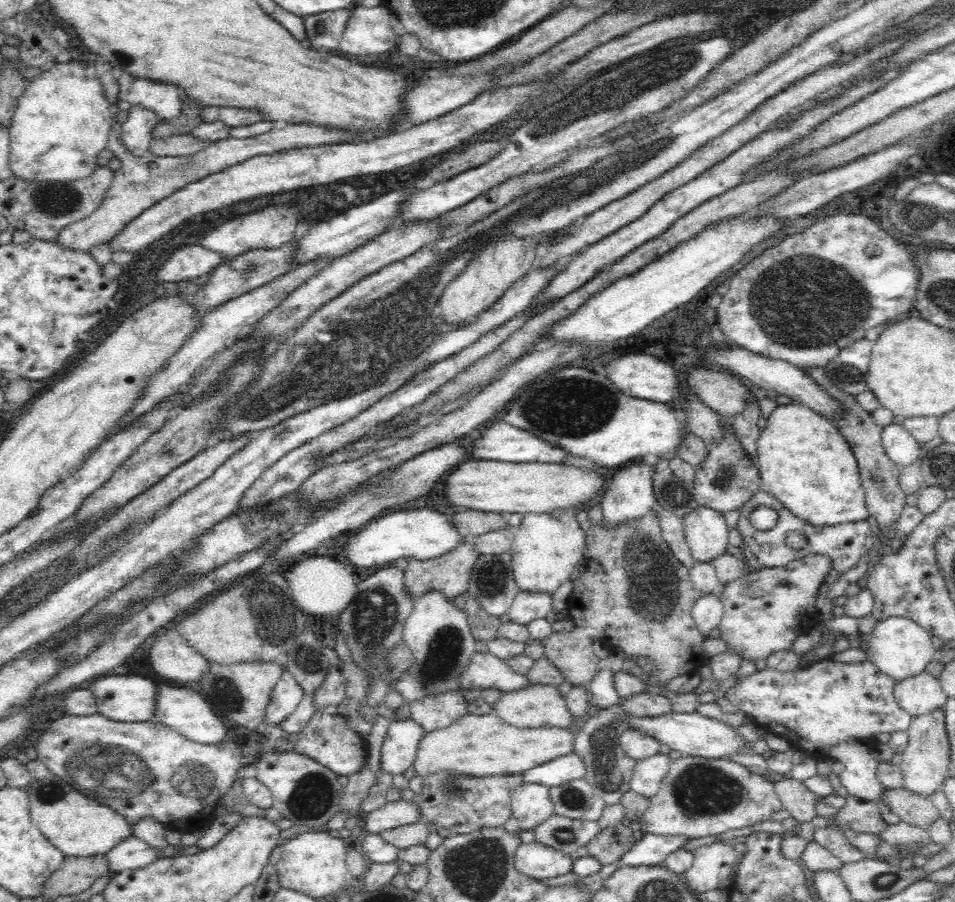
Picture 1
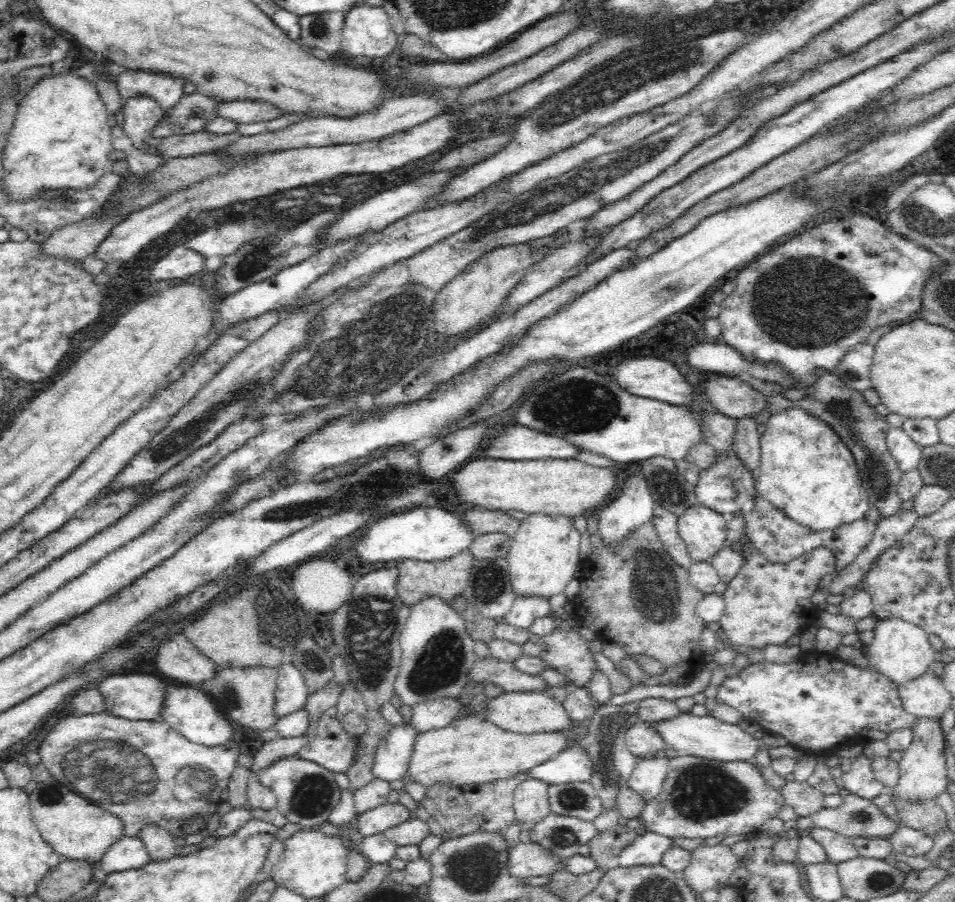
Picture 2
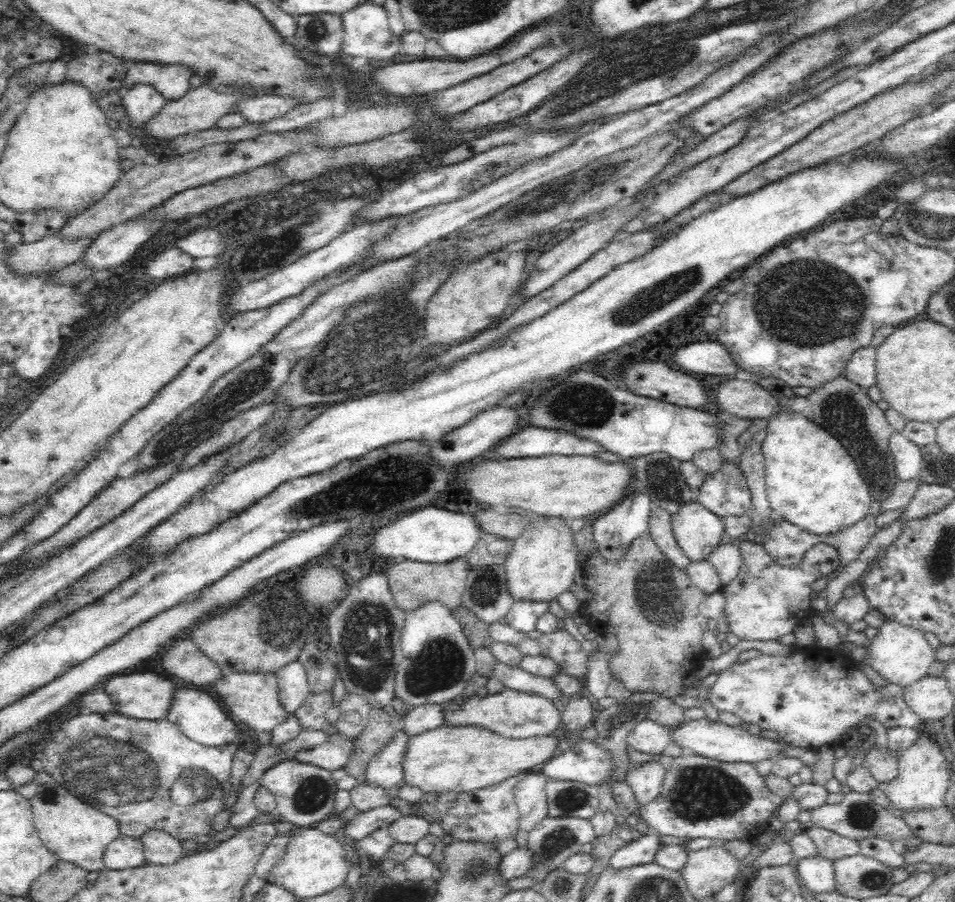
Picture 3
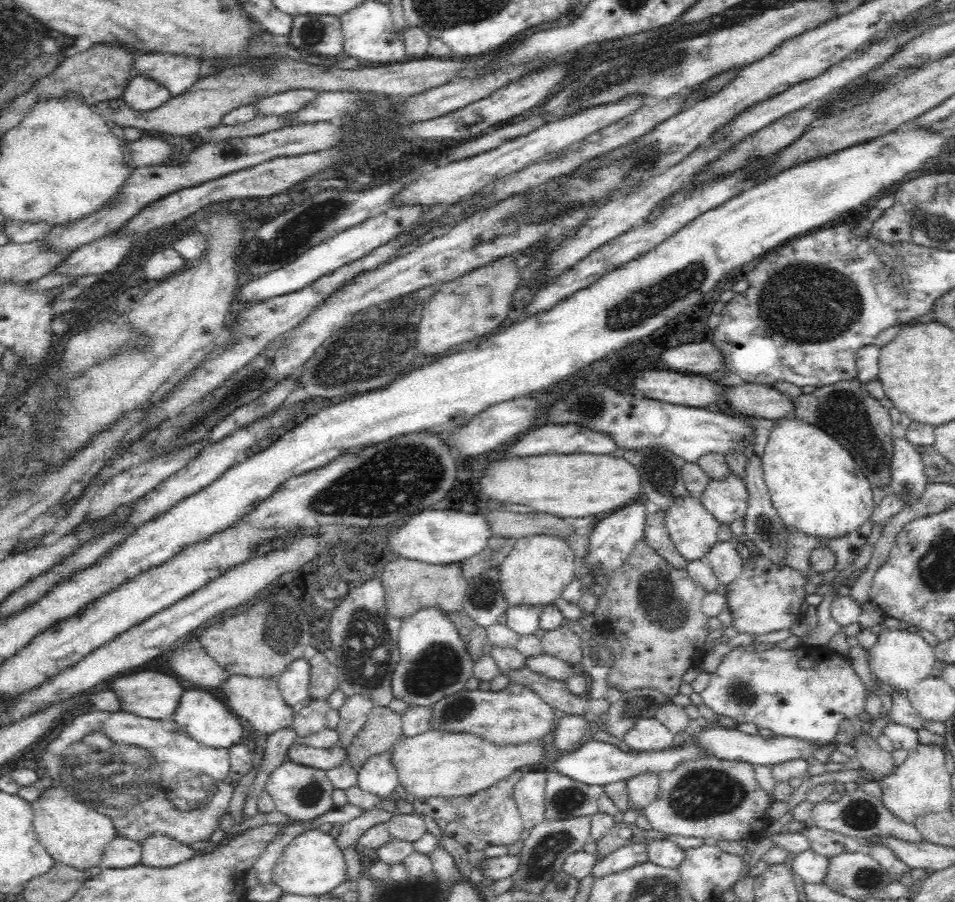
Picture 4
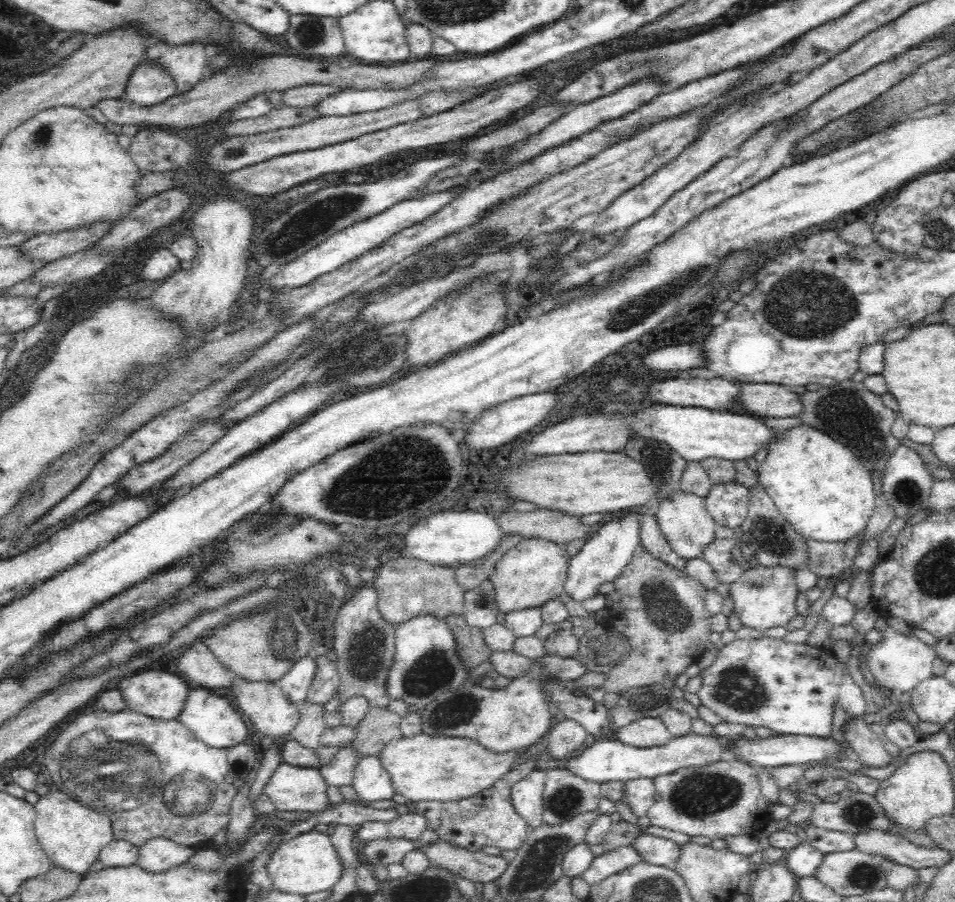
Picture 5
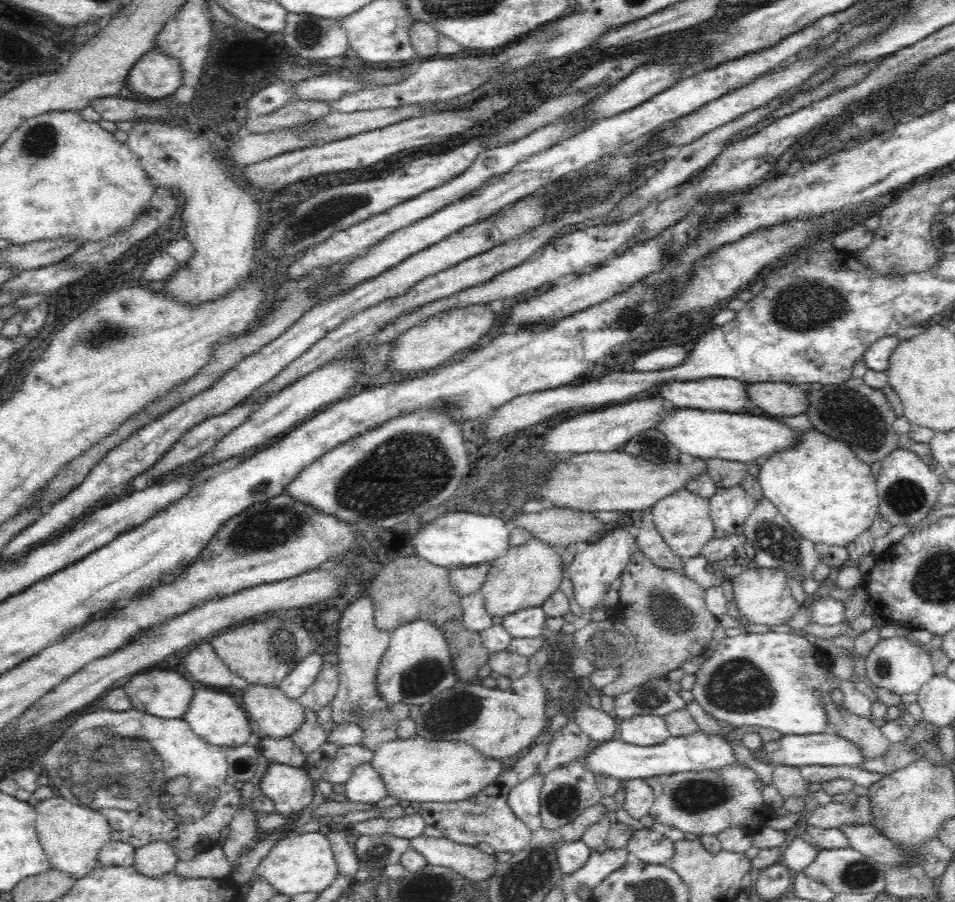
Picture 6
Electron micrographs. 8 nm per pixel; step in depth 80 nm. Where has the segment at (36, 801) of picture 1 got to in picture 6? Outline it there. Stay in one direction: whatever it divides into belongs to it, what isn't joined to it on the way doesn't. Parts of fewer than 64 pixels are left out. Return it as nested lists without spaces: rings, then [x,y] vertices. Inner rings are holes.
[[[56,792],[52,798],[39,802],[35,808],[38,814],[38,839],[52,868],[79,879],[99,866],[99,850],[112,840],[108,819],[102,813],[74,804],[56,795]]]

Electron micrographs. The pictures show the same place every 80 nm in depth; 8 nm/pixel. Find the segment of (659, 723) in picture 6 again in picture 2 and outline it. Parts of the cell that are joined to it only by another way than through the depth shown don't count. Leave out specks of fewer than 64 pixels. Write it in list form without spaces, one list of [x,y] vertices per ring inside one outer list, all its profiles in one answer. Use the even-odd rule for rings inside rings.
[[[639,721],[626,731],[625,743],[635,757],[642,759],[650,758],[668,746],[653,723],[644,721]]]

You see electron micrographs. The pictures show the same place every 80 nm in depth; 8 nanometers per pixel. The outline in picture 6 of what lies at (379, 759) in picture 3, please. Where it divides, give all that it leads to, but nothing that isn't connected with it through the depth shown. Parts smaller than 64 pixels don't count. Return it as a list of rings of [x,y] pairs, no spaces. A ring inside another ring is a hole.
[[[362,763],[357,766],[344,782],[344,796],[350,802],[377,803],[386,798],[384,783],[380,781],[380,775],[374,772],[372,763]]]

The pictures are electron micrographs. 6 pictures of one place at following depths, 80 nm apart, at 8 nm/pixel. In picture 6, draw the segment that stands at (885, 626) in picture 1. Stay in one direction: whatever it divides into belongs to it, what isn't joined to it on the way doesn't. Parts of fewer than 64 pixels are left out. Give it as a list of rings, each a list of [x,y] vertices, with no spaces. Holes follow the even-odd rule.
[[[908,637],[881,638],[865,657],[866,676],[870,683],[900,697],[917,694],[924,684],[936,676],[930,652],[911,644]]]

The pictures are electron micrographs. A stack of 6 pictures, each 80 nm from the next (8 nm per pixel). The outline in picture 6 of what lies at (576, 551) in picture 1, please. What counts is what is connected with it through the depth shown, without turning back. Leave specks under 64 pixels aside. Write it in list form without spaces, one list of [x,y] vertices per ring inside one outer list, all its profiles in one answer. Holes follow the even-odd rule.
[[[535,537],[522,546],[512,547],[506,556],[491,563],[485,582],[478,590],[483,596],[487,614],[504,618],[521,609],[541,607],[560,586],[564,577],[561,565],[560,550],[543,544]]]

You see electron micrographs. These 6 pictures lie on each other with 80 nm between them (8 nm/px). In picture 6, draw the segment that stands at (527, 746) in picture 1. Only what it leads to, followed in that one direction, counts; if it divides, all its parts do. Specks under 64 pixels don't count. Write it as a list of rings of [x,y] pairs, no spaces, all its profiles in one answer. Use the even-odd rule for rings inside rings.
[[[418,736],[382,742],[368,763],[380,775],[386,797],[394,797],[404,804],[460,802],[486,788],[502,772],[502,759],[488,759],[468,743],[429,741]]]

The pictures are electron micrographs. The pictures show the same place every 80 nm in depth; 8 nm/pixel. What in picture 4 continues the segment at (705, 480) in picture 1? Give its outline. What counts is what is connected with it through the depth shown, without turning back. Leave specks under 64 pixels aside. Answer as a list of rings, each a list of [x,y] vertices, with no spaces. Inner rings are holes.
[[[734,474],[722,480],[710,479],[708,486],[698,497],[720,525],[742,520],[747,513],[748,489],[745,481]]]

